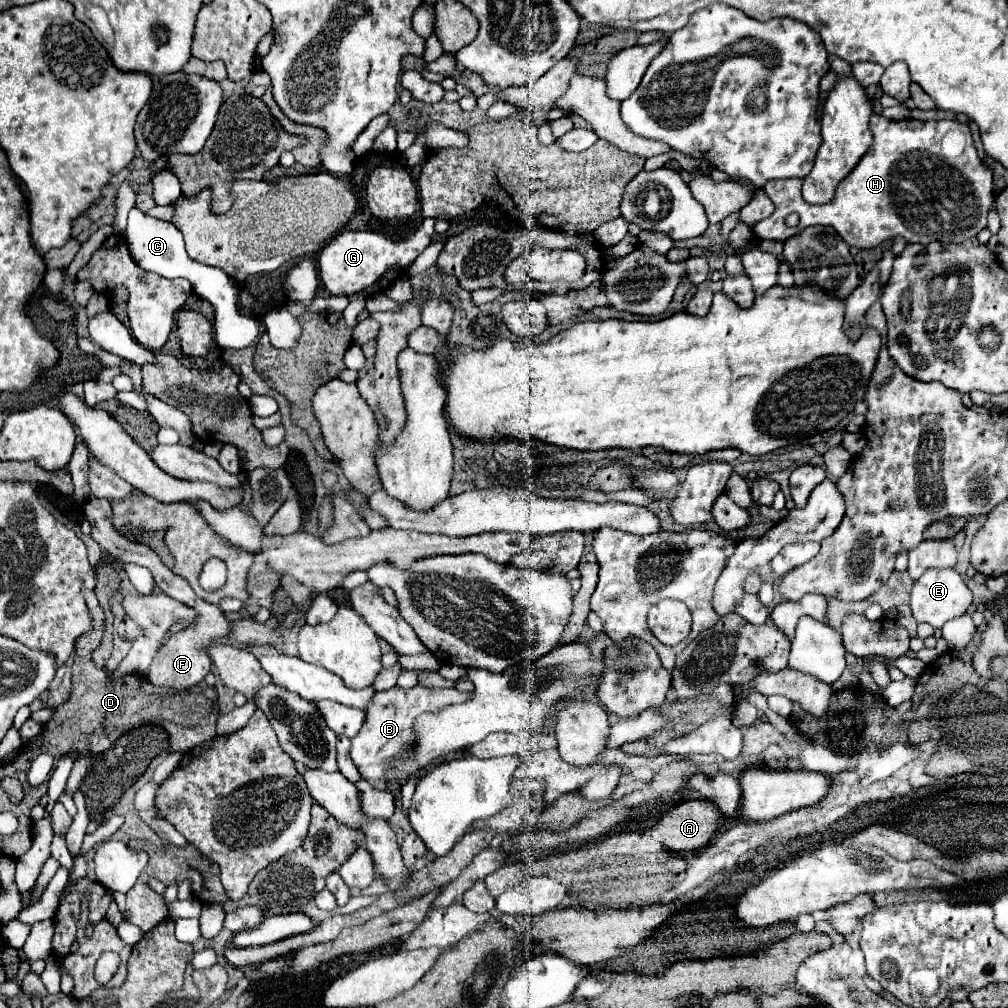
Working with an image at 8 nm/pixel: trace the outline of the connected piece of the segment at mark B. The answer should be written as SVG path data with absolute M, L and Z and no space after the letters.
M390 688L386 692L376 692L368 704L368 716L364 720L364 728L360 728L358 736L352 738L350 758L364 780L382 780L394 756L406 756L416 740L412 724L424 712L438 712L450 704L468 702L474 698L474 692L460 692L456 688L412 688L412 692L404 692L402 688Z

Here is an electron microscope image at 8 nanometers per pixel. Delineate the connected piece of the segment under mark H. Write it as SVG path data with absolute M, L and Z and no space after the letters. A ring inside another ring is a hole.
M872 114L870 118L870 130L874 134L874 144L872 148L864 154L860 160L860 166L854 168L854 172L840 182L840 188L836 190L836 200L832 204L820 204L812 206L804 202L801 189L803 180L799 178L770 180L764 186L766 196L774 202L774 212L760 224L756 224L754 234L760 240L782 240L786 242L788 238L800 234L804 228L812 224L820 226L832 226L850 246L856 246L860 250L864 248L876 248L880 242L890 240L890 238L904 238L908 244L918 242L918 244L930 244L930 242L942 242L942 244L960 244L964 240L970 240L978 236L980 230L988 226L988 212L992 210L996 202L996 194L992 188L992 168L988 168L972 142L970 128L968 124L962 122L952 122L952 120L934 120L934 122L920 122L920 120L888 120L880 114ZM950 130L964 130L966 144L964 152L956 158L948 158L942 154L942 138ZM796 212L800 216L800 226L788 228L784 224L784 218L788 214Z

